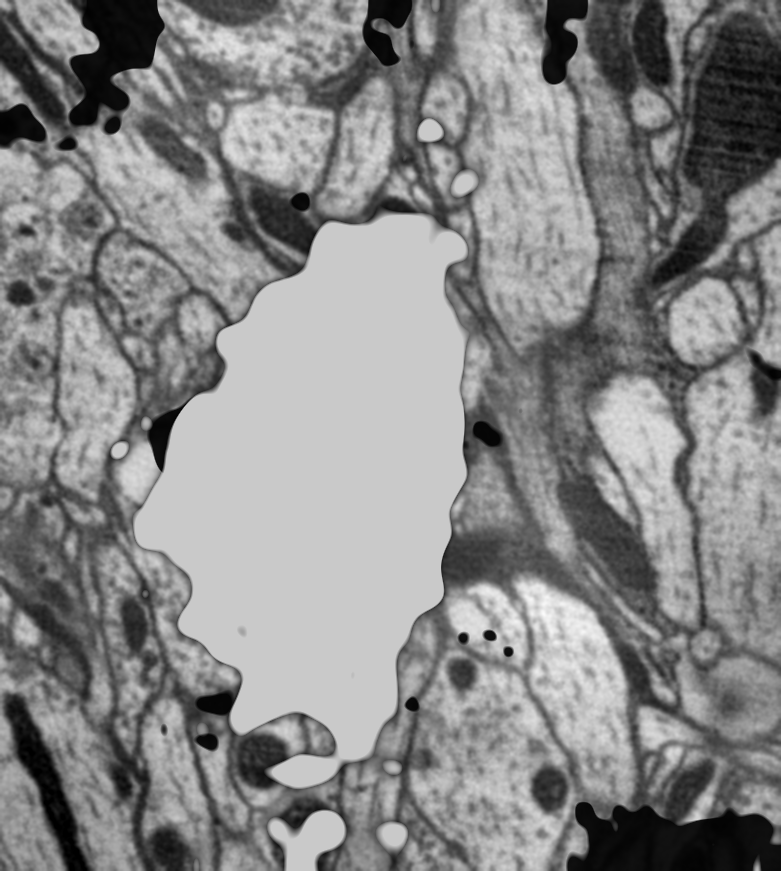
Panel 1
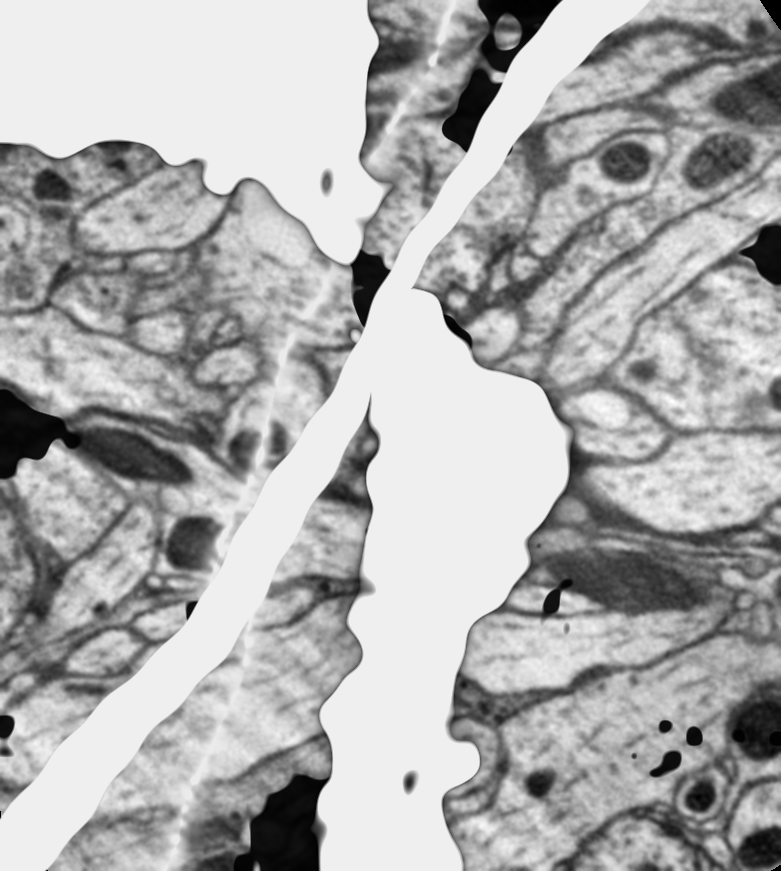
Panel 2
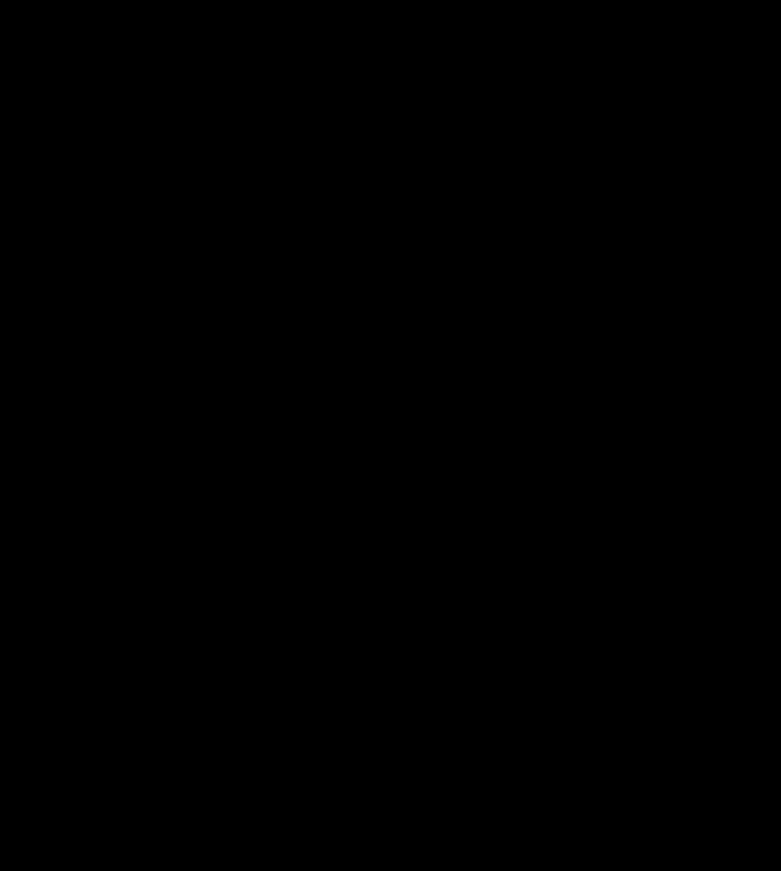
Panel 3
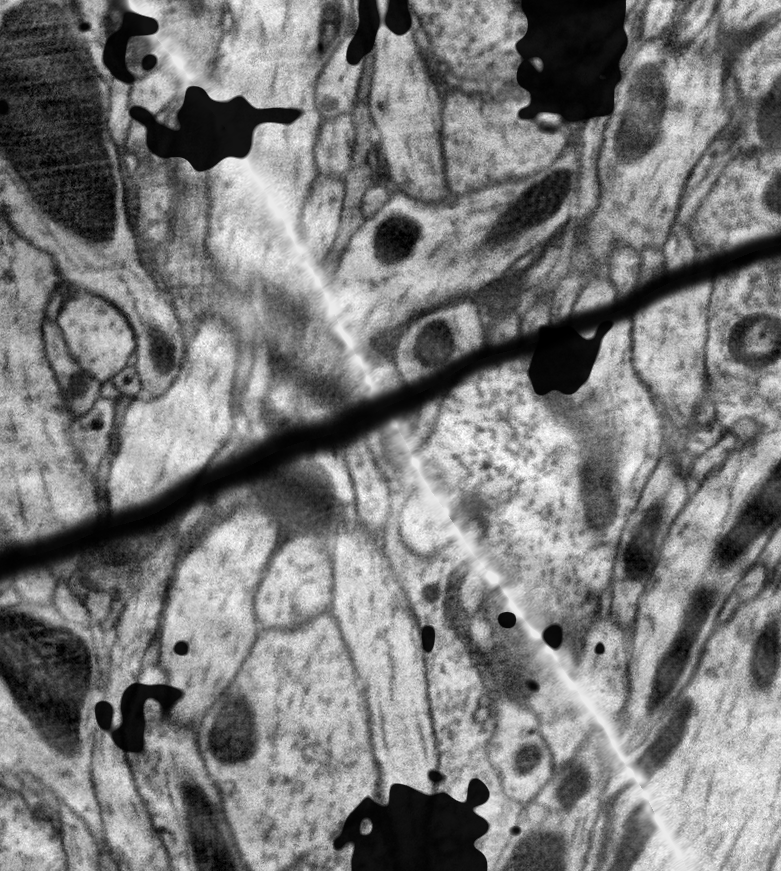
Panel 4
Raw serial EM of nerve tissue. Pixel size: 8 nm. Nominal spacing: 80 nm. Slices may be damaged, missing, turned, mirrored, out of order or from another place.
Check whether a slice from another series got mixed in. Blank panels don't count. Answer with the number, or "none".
none

